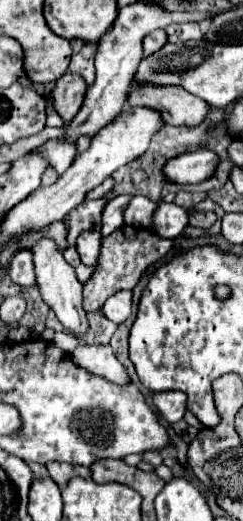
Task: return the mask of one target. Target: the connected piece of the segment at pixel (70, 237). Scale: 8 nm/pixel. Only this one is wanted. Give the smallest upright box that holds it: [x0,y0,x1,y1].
[65,199,105,246]

